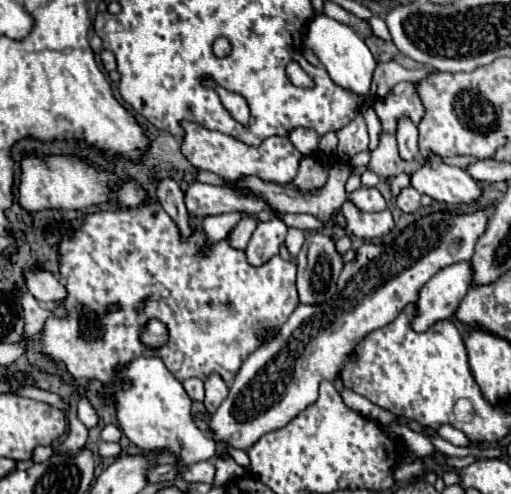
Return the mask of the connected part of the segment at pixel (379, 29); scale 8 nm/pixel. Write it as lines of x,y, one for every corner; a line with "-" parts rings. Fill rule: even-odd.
372,17
372,19
370,19
370,25
372,25
376,37
380,37
380,39
384,39
384,41
390,41
390,33
388,33
388,29
386,29
386,23
384,23
380,17

